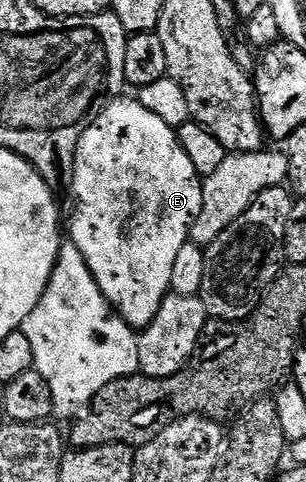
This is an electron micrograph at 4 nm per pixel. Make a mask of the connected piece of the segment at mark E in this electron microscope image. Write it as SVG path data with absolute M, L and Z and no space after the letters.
M119 97L109 103L84 129L76 145L74 162L74 220L68 223L68 239L84 253L100 293L118 312L120 318L135 329L147 327L156 317L160 305L171 294L170 282L176 257L184 244L190 242L190 230L200 217L203 180L192 169L188 153L178 140L178 132L164 125L156 113L144 109L137 98Z

